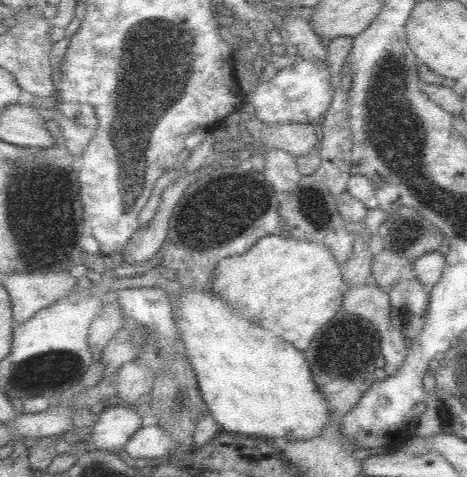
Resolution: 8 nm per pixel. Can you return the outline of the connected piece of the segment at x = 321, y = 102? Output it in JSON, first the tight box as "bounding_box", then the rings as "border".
{"bounding_box":[246,58,332,126],"border":[[[300,58],[294,66],[284,68],[266,84],[258,84],[258,88],[246,94],[250,100],[250,110],[258,122],[264,126],[278,124],[320,124],[328,108],[332,106],[332,76],[328,64],[316,60]]]}

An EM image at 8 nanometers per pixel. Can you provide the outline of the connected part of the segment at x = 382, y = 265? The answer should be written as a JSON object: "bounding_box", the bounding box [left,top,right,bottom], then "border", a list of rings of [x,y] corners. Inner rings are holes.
{"bounding_box":[370,250,414,288],"border":[[[390,250],[376,252],[376,260],[370,270],[374,284],[380,288],[392,288],[402,280],[410,280],[414,276],[412,272],[414,272],[414,262],[410,262],[408,256]]]}

